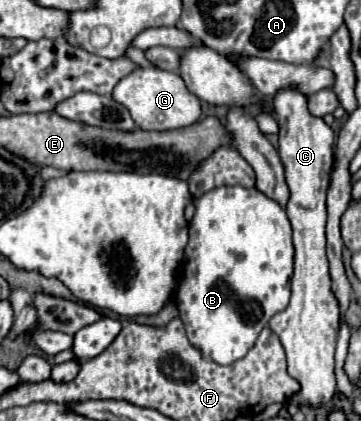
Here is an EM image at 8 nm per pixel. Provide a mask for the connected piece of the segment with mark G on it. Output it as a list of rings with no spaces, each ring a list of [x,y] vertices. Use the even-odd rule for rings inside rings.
[[[136,68],[114,88],[114,100],[128,108],[136,126],[142,130],[172,130],[198,122],[202,114],[200,100],[186,88],[180,74],[160,68]]]

